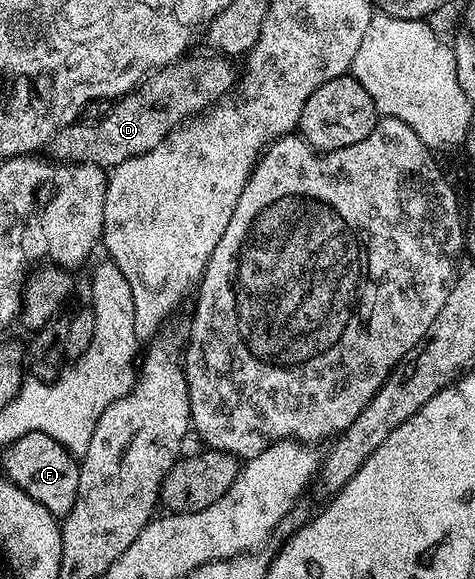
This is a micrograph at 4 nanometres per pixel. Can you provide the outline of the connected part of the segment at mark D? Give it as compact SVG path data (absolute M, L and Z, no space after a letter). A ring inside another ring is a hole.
M219 53L207 54L189 54L152 72L134 90L115 100L110 113L101 120L77 121L58 129L48 142L47 154L57 163L89 163L111 169L130 157L154 149L154 145L161 143L180 124L204 114L235 88L238 71L232 68L233 60Z

